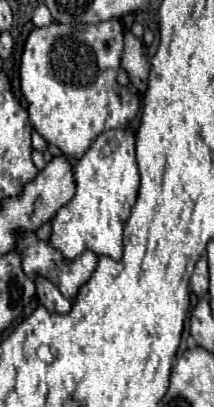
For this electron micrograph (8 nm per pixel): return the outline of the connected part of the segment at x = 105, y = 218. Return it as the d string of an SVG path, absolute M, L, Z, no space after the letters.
M111 129L101 133L89 151L75 165L77 191L73 199L63 205L53 223L51 245L67 259L79 257L85 249L95 251L99 257L109 255L119 261L123 255L123 227L129 219L139 191L139 173L135 161L135 133L131 129Z

